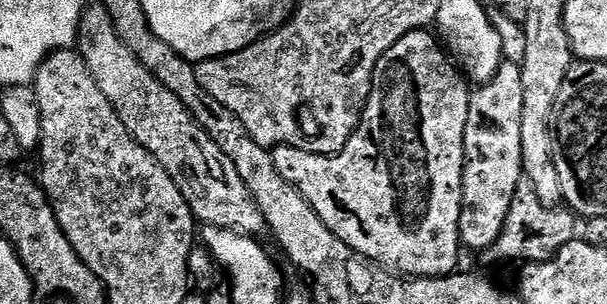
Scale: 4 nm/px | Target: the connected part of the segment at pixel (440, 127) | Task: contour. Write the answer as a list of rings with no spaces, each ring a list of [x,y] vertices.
[[[428,30],[411,32],[402,38],[398,38],[398,42],[394,42],[394,46],[390,46],[390,50],[386,50],[386,54],[382,54],[382,58],[376,63],[376,69],[372,75],[372,89],[368,95],[367,102],[364,104],[364,113],[360,115],[360,124],[356,127],[354,134],[346,142],[346,146],[342,151],[334,156],[316,156],[312,152],[303,152],[297,148],[281,146],[271,149],[272,162],[282,179],[287,184],[292,185],[303,196],[312,211],[316,213],[316,217],[342,243],[353,248],[365,260],[370,260],[372,263],[380,265],[381,268],[386,268],[389,272],[397,273],[405,278],[414,276],[451,276],[453,272],[457,271],[459,264],[456,263],[460,260],[460,252],[462,253],[460,207],[464,204],[464,199],[462,198],[464,127],[466,126],[469,95],[469,85],[455,64],[449,59],[439,39]]]

